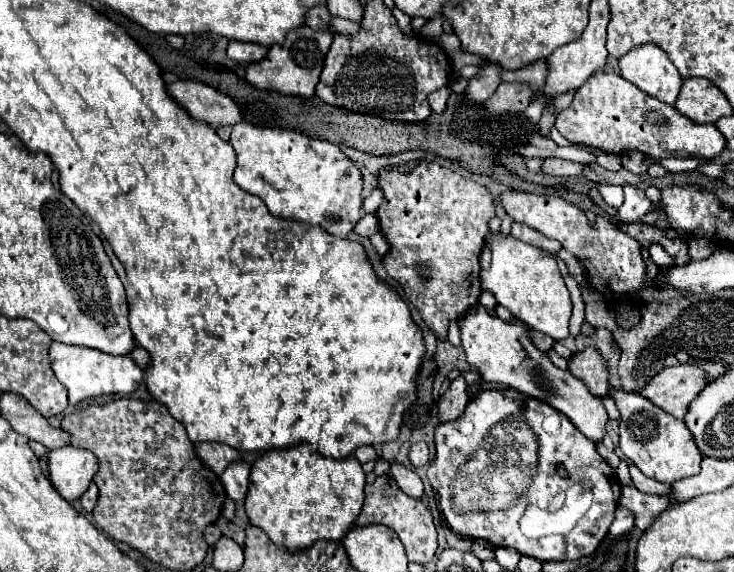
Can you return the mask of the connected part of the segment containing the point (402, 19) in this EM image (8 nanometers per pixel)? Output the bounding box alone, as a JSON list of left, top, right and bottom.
[392,7,415,36]

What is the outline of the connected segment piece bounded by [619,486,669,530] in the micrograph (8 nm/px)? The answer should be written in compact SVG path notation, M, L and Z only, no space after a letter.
M623 486L619 504L625 506L629 512L633 512L635 526L639 530L645 530L665 508L669 508L669 498L667 496L649 496L649 494L635 490L633 486Z

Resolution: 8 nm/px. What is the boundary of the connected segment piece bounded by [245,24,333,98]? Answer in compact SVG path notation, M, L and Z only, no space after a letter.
M303 24L287 34L285 44L273 44L263 60L247 64L245 78L257 88L267 88L267 90L275 90L281 94L311 98L315 94L315 86L319 82L323 58L331 46L331 38L333 36L329 32L315 32L313 28Z

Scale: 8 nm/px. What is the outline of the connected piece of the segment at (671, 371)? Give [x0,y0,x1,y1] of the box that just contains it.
[639,364,707,420]

